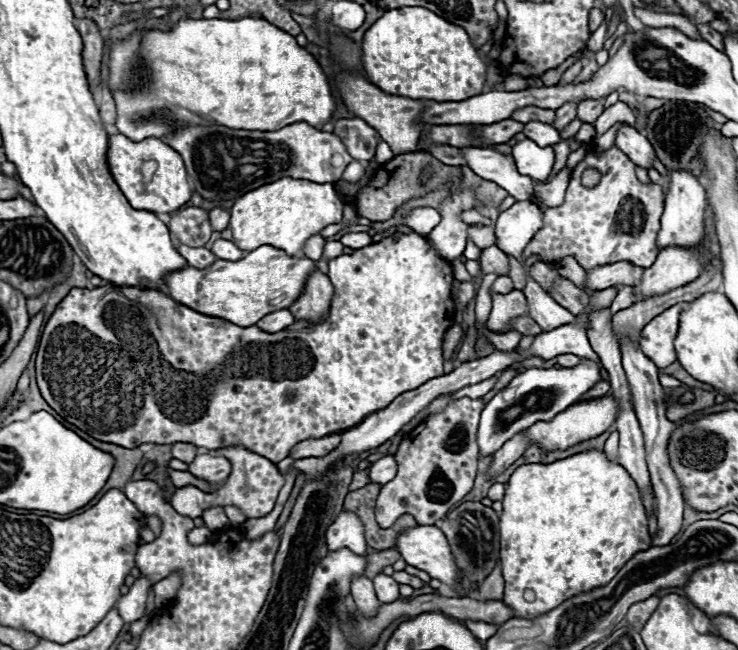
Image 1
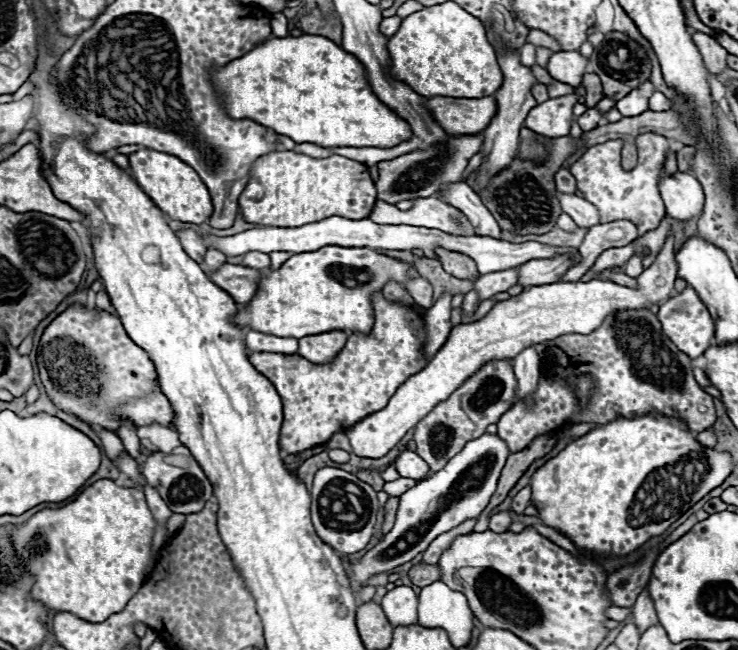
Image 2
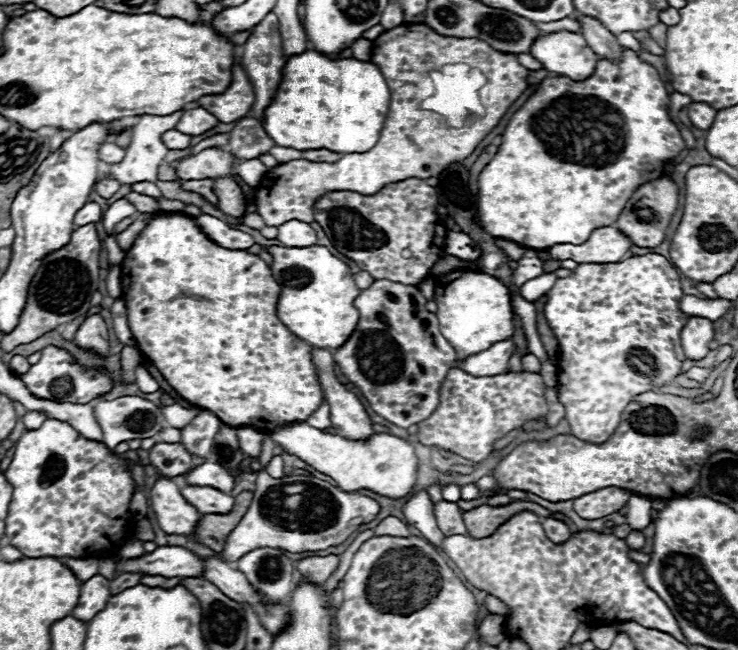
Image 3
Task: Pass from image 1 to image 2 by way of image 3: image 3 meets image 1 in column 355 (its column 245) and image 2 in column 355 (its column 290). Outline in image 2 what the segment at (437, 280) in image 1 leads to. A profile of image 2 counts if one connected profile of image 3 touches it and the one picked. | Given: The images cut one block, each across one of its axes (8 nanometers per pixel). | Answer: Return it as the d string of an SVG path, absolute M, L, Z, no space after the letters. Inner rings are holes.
M380 292L372 296L374 326L368 336L350 334L344 350L330 364L310 364L298 354L248 352L250 362L278 390L284 402L280 452L296 454L328 442L336 432L350 430L358 420L382 410L390 396L426 364L422 360L424 318L414 310L388 302Z

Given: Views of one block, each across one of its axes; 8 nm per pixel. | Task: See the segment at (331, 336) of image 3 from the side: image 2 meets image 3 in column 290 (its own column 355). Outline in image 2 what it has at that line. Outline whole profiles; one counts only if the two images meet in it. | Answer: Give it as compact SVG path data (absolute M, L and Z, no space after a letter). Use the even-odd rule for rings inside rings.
M324 246L316 252L302 252L302 254L292 254L280 270L270 270L268 274L262 276L258 284L258 292L254 300L246 306L240 308L238 314L234 316L234 322L240 326L252 326L258 328L260 332L274 332L274 336L294 336L294 338L304 338L304 336L314 336L322 332L332 332L332 330L342 330L342 332L358 332L358 334L370 334L374 326L374 308L372 308L372 294L380 292L390 280L398 282L412 298L414 302L422 306L432 304L432 284L424 276L408 278L410 264L390 258L386 254L380 254L378 250L370 248L344 248L344 246ZM360 272L368 272L372 278L368 282L358 282L356 276Z

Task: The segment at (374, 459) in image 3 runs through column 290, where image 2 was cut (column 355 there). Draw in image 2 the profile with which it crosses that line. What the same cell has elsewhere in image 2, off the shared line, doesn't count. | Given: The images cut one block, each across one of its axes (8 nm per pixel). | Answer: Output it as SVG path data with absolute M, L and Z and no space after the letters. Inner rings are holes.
M672 242L660 250L650 268L646 268L636 280L638 288L618 286L610 280L592 280L592 282L554 282L544 286L532 286L518 296L512 296L506 302L498 302L482 320L458 324L452 328L446 344L438 350L438 354L414 376L410 376L390 398L388 406L362 418L346 436L350 438L352 452L362 458L382 458L386 456L404 434L434 408L446 400L462 380L472 376L482 364L490 360L514 358L522 348L530 344L542 344L544 340L554 340L562 334L578 332L590 334L594 328L602 324L602 320L610 312L618 312L622 308L644 308L650 304L658 304L668 300L674 294L674 280L678 278L678 264L674 258Z

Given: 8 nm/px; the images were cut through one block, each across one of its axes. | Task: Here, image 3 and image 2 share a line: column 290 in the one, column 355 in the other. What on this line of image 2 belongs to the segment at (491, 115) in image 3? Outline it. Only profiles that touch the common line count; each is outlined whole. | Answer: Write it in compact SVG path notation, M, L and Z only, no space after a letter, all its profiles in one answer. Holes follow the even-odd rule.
M292 150L286 152L270 152L260 156L250 168L250 180L240 194L238 200L242 208L242 216L246 222L254 222L260 226L282 226L294 228L298 224L310 224L314 220L324 220L326 216L350 216L350 220L368 218L376 204L376 186L370 178L368 166L344 156L328 156L328 158L310 158L306 154L296 154Z

